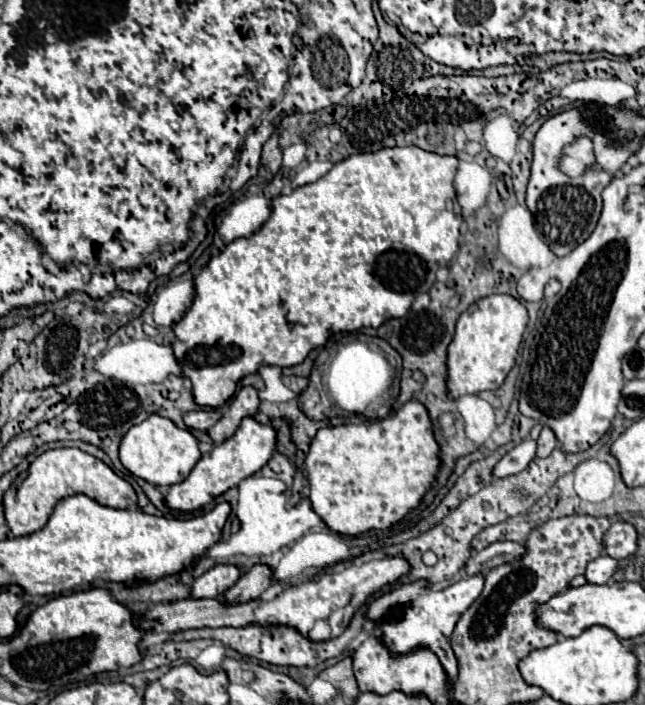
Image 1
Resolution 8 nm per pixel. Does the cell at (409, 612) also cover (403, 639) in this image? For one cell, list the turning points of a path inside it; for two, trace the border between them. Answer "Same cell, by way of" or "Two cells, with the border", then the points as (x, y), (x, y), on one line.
Same cell, by way of (408, 640)

